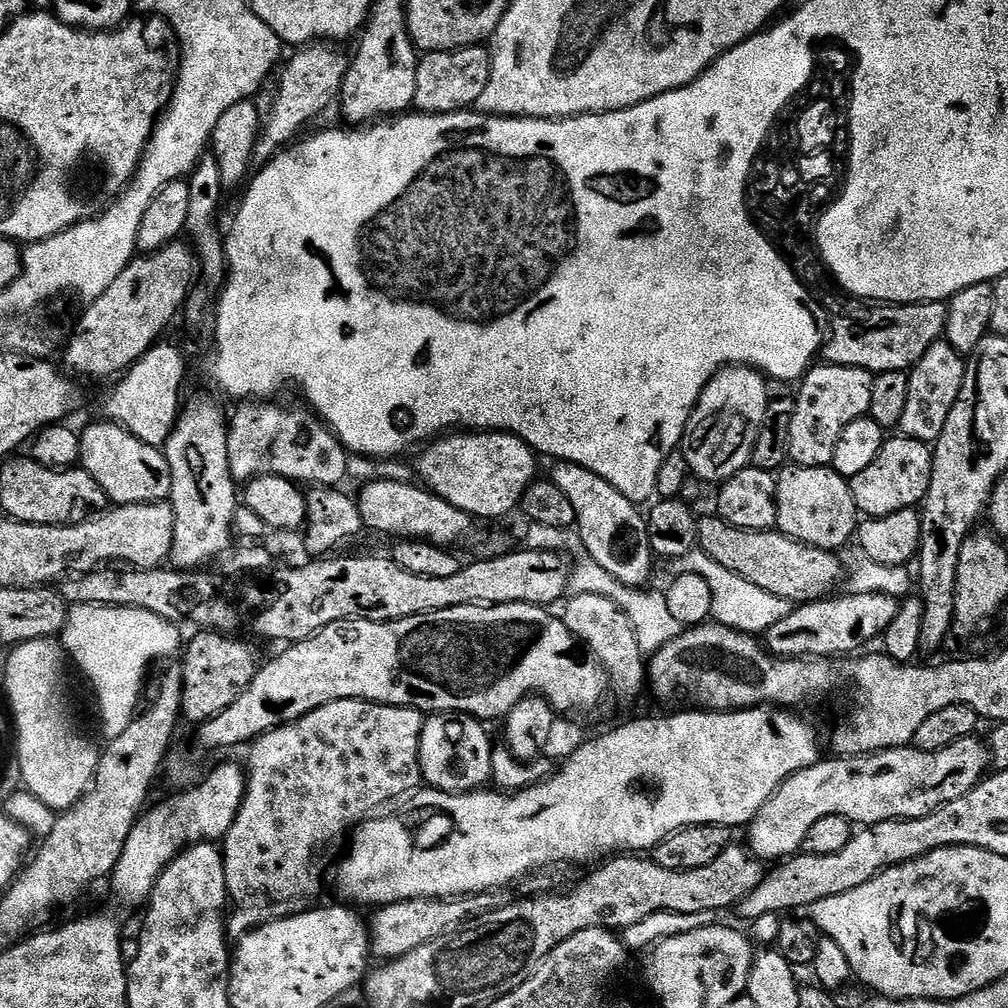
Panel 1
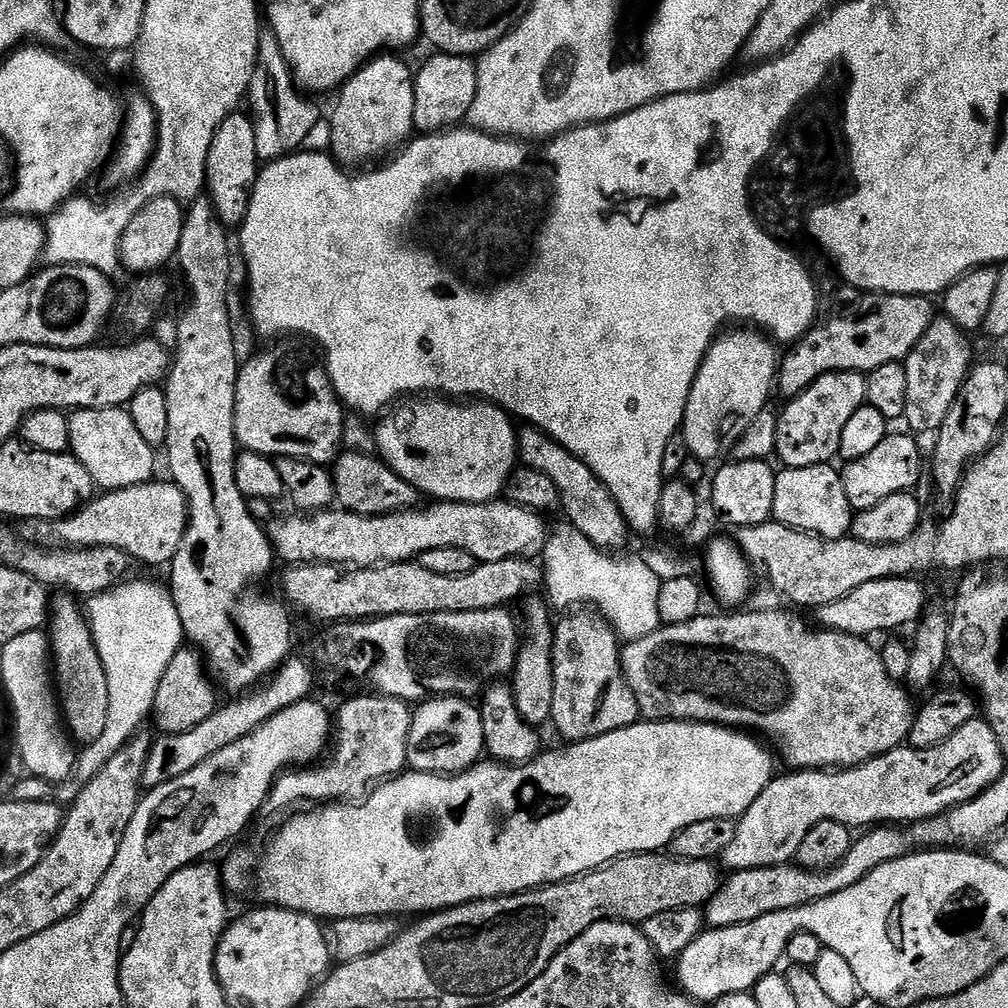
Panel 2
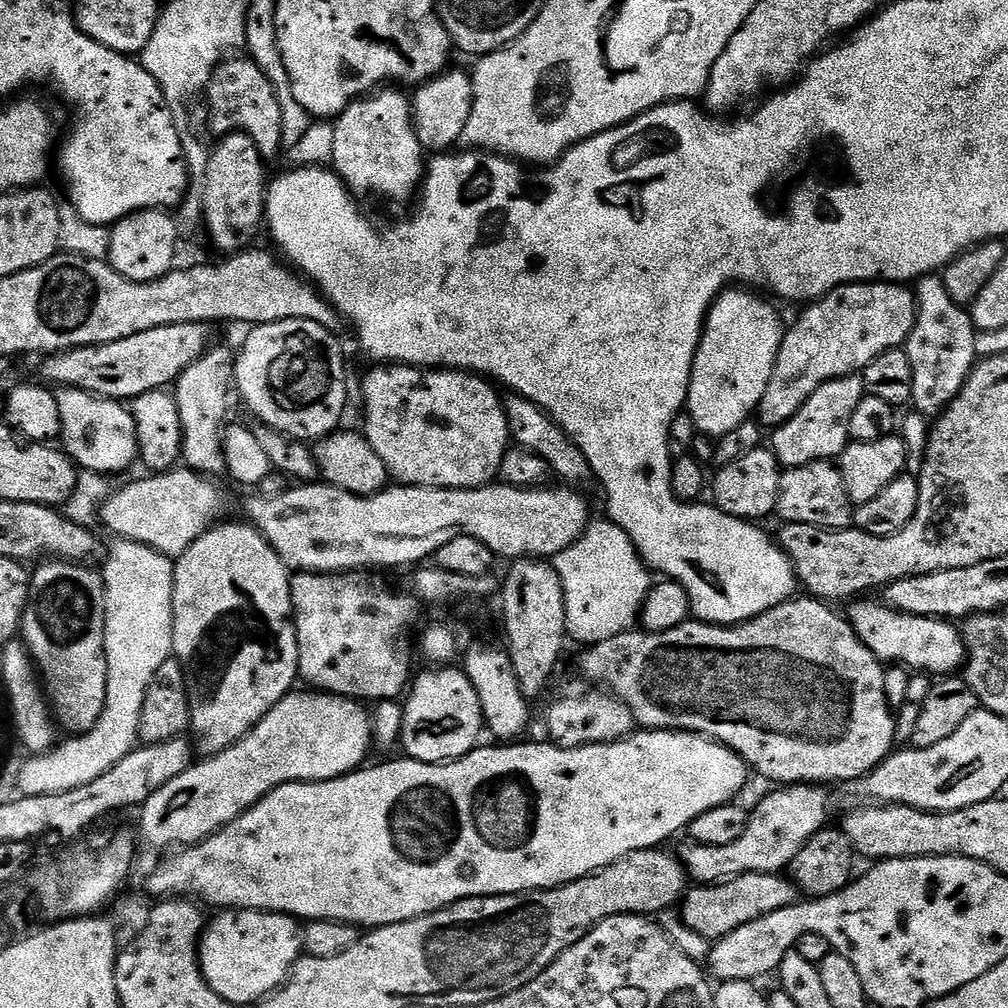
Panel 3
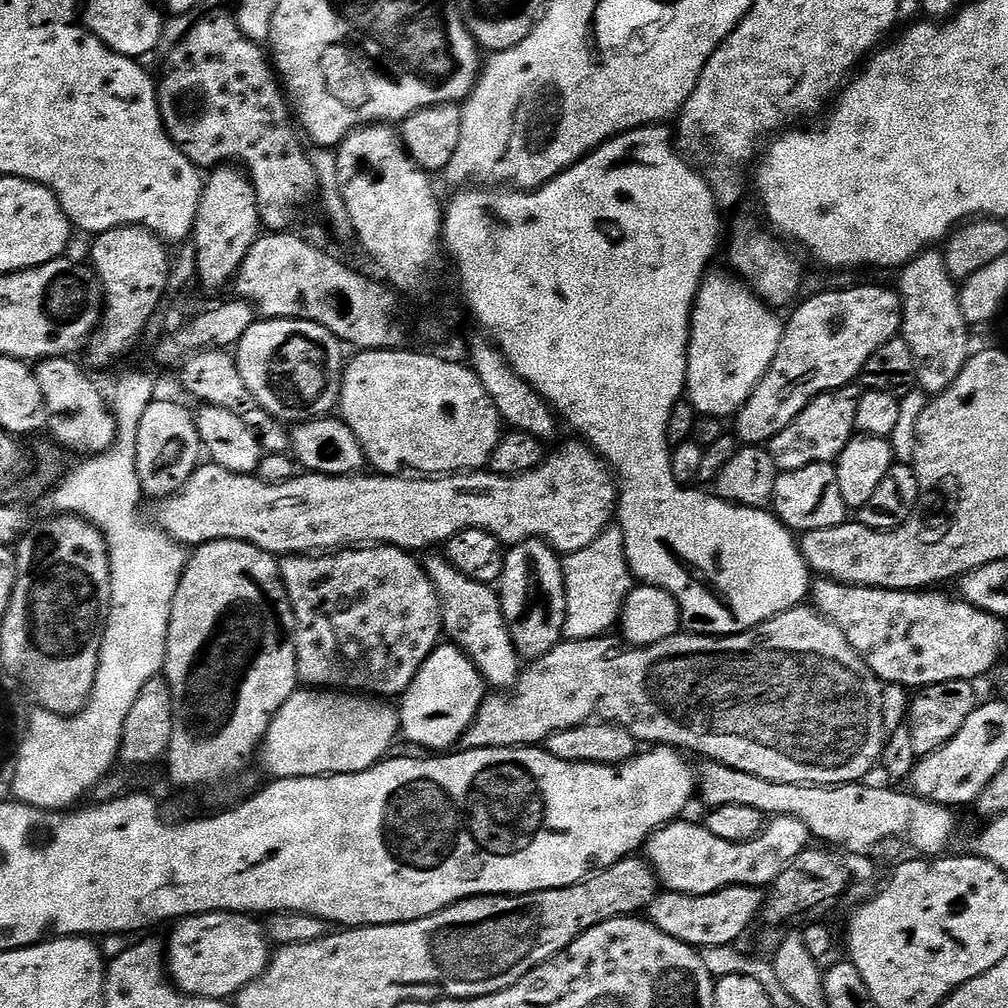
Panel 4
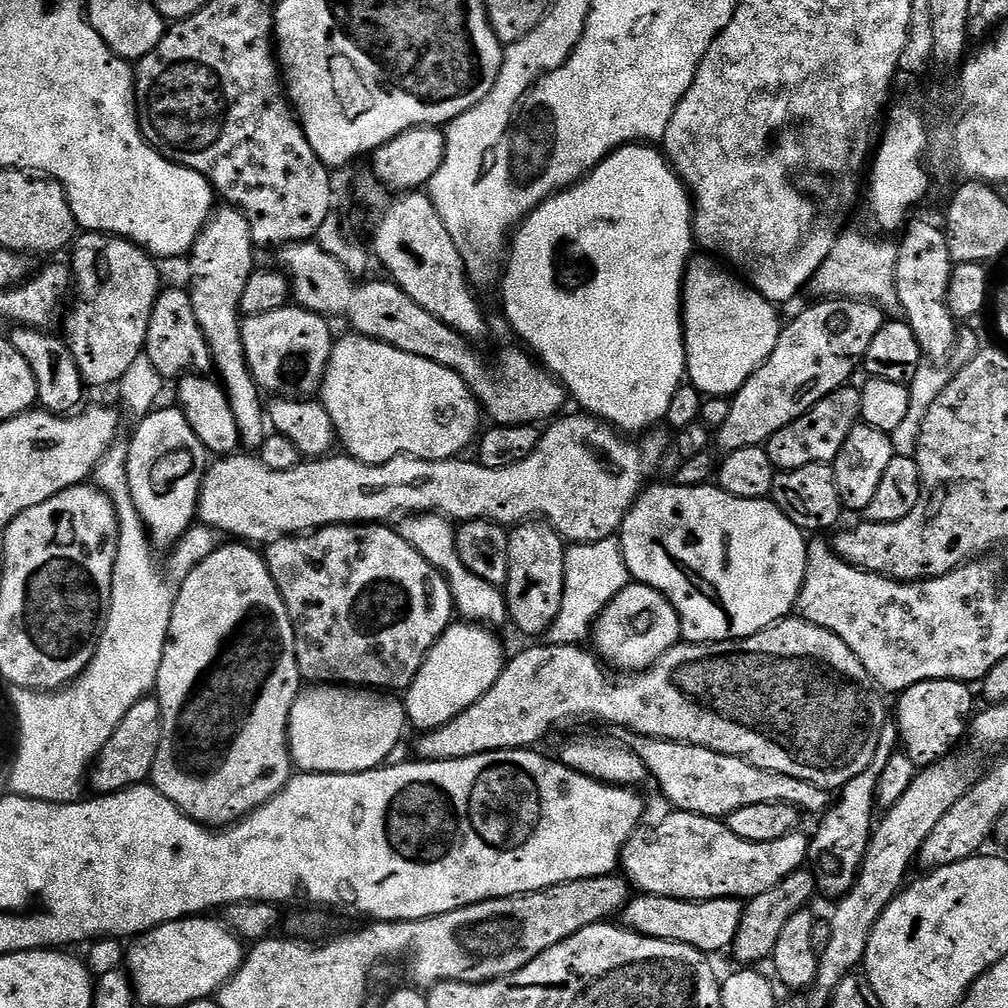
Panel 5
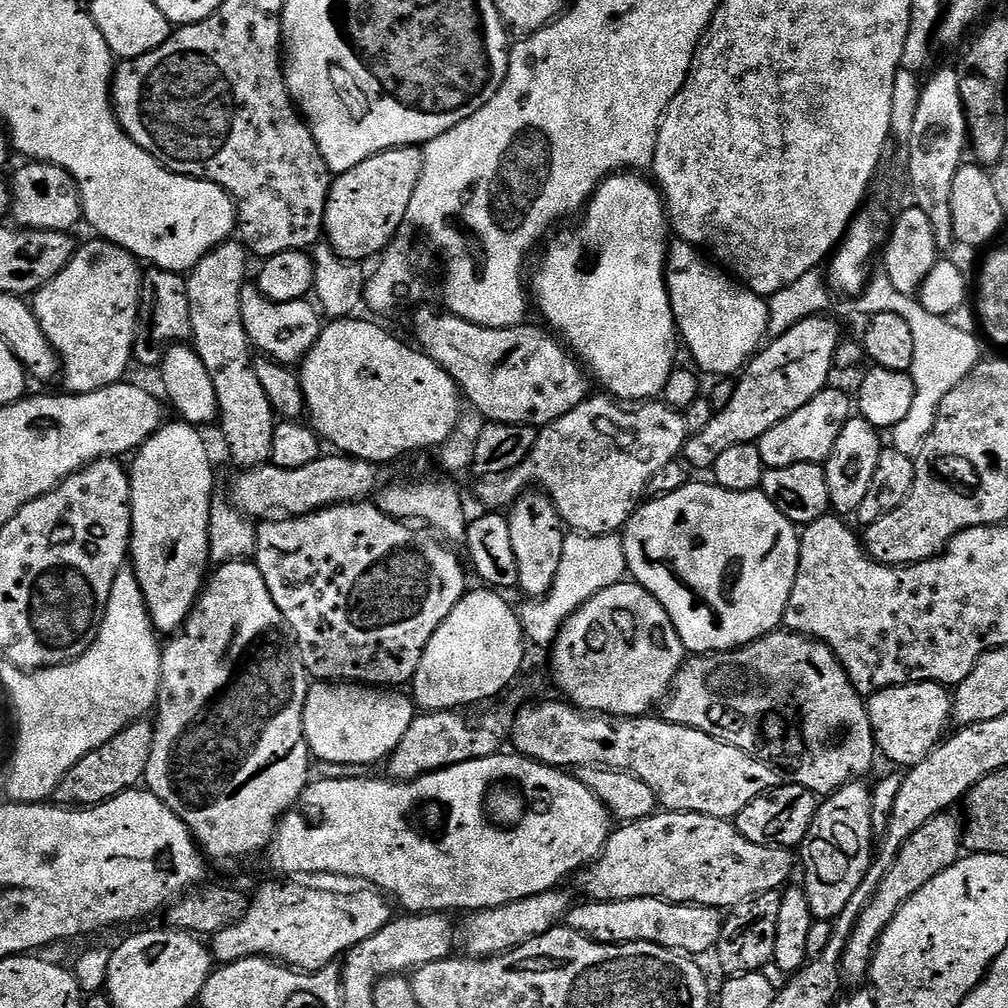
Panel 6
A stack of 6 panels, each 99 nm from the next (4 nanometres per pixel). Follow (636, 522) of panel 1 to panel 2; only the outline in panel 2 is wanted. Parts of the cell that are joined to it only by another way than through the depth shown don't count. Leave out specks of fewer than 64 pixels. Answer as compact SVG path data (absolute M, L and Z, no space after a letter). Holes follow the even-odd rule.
M524 426L518 432L518 460L523 467L533 468L546 474L558 486L562 512L565 512L567 523L582 530L590 542L605 550L620 550L630 537L628 522L618 506L615 497L605 484L570 450L566 450L557 440L552 440L538 428Z

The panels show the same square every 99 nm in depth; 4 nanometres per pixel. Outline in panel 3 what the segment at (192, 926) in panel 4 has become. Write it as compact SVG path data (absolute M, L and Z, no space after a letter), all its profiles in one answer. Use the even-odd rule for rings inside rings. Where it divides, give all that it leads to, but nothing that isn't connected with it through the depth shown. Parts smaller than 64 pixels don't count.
M224 910L207 921L198 951L200 969L214 994L233 1006L256 1006L288 983L302 955L302 928L283 912Z

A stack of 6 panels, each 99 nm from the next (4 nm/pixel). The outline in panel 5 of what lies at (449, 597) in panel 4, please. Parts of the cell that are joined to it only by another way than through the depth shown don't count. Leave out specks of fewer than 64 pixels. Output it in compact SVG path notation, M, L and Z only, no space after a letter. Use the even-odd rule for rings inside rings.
M409 514L399 523L395 525L398 535L406 542L410 542L410 546L414 546L414 550L418 550L418 554L422 554L422 558L426 558L426 562L430 562L430 566L437 568L446 578L452 595L452 607L461 621L491 626L496 630L500 630L503 624L509 623L508 607L504 601L503 591L495 588L490 582L482 582L478 574L470 574L470 570L466 570L466 565L462 563L462 558L458 558L456 528L453 521L447 516L435 514Z

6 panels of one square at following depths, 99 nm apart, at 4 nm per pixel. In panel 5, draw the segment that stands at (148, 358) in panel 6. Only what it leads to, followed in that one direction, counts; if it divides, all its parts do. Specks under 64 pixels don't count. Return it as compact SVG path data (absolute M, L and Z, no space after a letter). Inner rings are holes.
M165 287L157 296L154 310L150 314L150 326L146 330L143 355L148 356L154 370L158 370L158 374L162 374L168 382L185 374L208 374L213 371L212 357L208 355L208 343L200 334L192 303L183 287Z

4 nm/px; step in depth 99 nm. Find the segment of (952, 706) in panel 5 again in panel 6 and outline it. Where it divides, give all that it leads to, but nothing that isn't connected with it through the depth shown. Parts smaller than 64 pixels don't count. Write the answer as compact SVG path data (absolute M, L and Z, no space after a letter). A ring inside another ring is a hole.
M934 682L899 684L897 688L887 688L867 697L868 717L877 753L897 764L900 770L918 766L918 762L926 759L949 731L952 697L953 693L945 685Z

